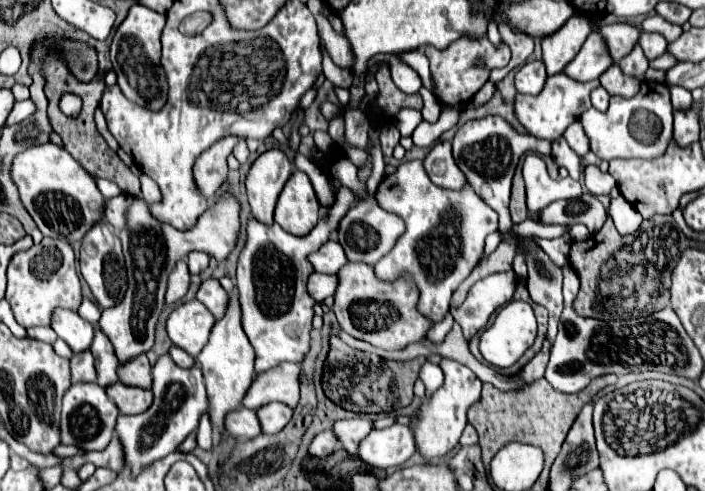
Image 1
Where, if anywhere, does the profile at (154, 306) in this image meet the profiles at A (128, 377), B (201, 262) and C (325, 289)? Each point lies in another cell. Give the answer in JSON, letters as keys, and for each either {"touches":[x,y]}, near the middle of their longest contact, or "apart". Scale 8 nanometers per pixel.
{"A":{"touches":[132,358]},"B":{"touches":[199,250]},"C":"apart"}

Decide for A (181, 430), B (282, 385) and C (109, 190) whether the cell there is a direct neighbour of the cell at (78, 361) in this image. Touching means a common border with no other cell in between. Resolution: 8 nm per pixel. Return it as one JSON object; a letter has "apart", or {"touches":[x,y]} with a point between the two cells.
{"A":"apart","B":"apart","C":"apart"}

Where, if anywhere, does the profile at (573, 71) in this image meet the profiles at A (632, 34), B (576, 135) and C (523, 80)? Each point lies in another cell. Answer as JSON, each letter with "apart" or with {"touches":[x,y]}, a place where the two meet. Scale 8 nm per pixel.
{"A":{"touches":[606,45]},"B":"apart","C":"apart"}

